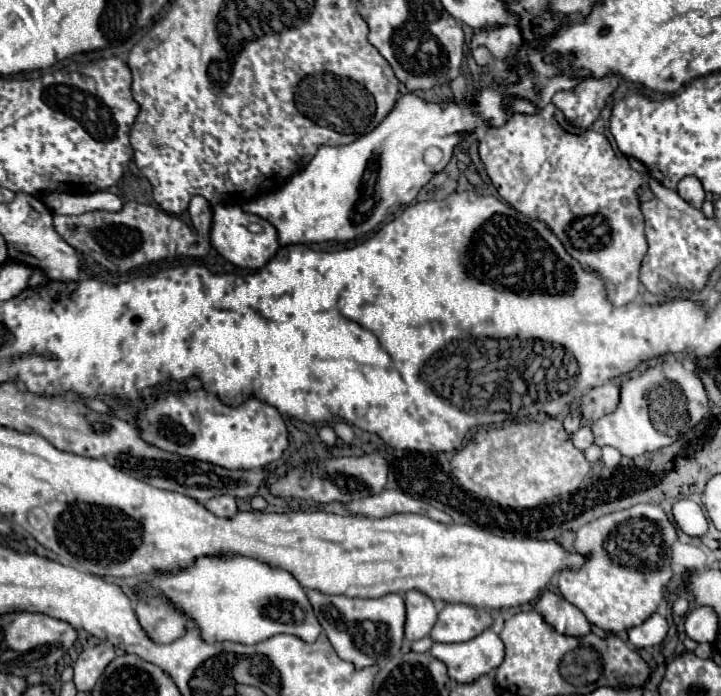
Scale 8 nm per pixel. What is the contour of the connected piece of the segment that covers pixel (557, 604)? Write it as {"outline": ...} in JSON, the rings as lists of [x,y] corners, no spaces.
{"outline":[[[543,591],[533,609],[557,633],[563,633],[563,635],[587,635],[589,633],[589,621],[585,619],[585,615],[575,605],[565,601],[561,595]]]}

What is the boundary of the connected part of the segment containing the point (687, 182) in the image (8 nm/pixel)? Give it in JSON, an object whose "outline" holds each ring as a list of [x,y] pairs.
{"outline":[[[687,175],[687,177],[683,177],[681,181],[679,181],[679,185],[677,185],[677,193],[687,201],[687,203],[691,203],[693,207],[701,207],[701,203],[705,201],[705,191],[703,191],[703,185],[699,183],[699,179],[697,177],[693,177],[693,175]]]}

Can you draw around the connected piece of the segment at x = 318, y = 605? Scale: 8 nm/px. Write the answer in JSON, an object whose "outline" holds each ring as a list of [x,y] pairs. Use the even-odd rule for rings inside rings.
{"outline":[[[311,589],[307,597],[335,653],[343,661],[353,663],[355,669],[365,669],[375,663],[381,665],[401,651],[405,637],[405,603],[401,595],[391,593],[379,599],[351,599],[345,595],[323,595]]]}

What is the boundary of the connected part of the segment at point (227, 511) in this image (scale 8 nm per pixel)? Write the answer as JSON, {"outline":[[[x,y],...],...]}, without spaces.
{"outline":[[[219,495],[215,499],[209,499],[205,507],[219,517],[233,517],[237,513],[237,499],[233,495]]]}

